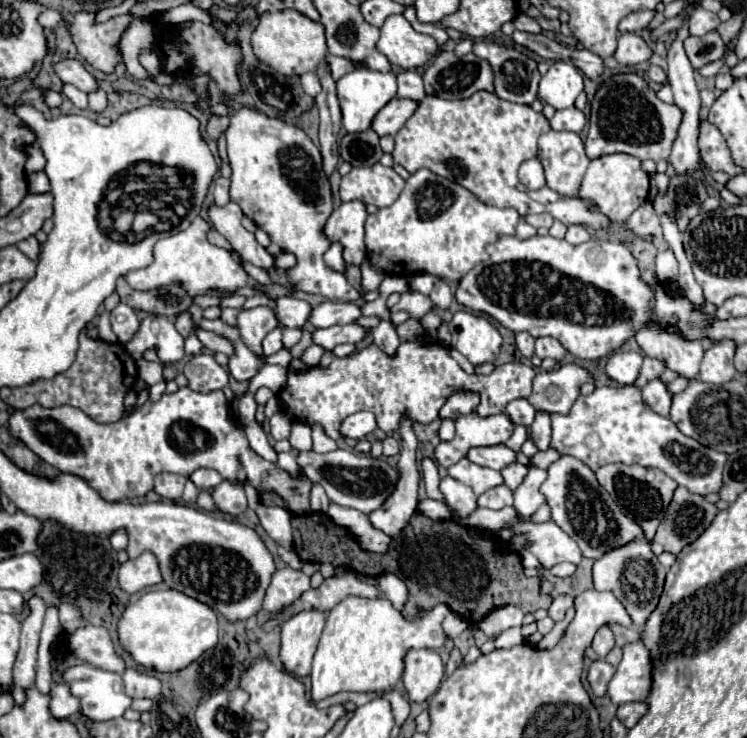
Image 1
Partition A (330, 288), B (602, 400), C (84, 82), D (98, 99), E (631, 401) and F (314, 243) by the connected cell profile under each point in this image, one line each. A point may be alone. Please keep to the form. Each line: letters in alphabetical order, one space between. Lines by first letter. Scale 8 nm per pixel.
A F
B E
C
D

